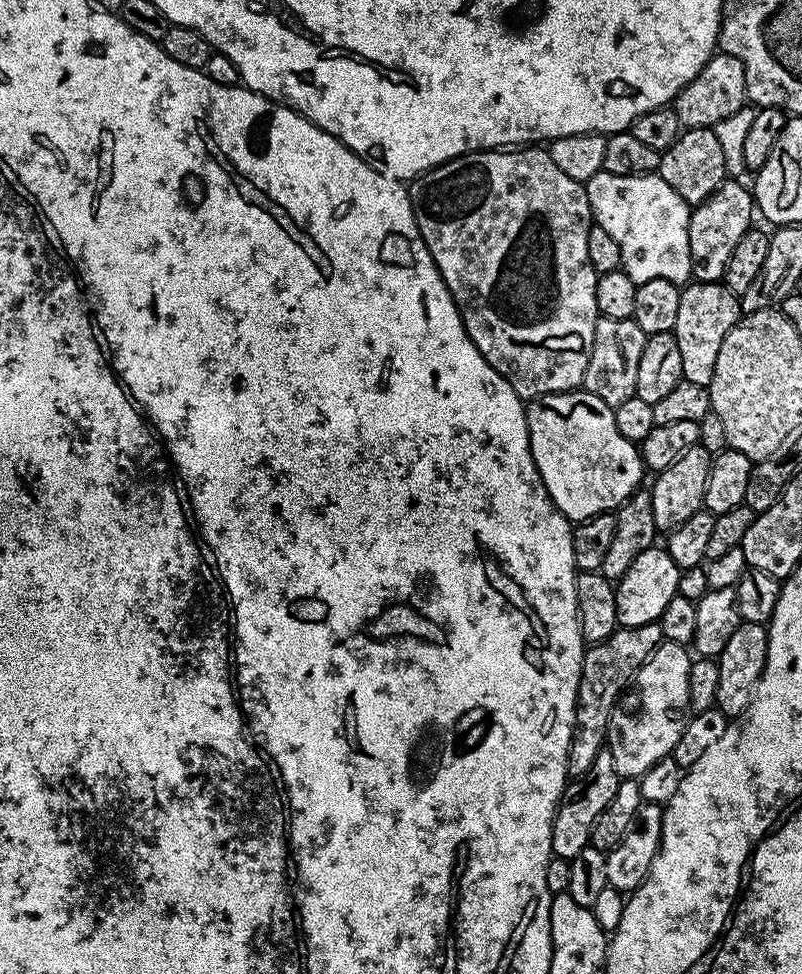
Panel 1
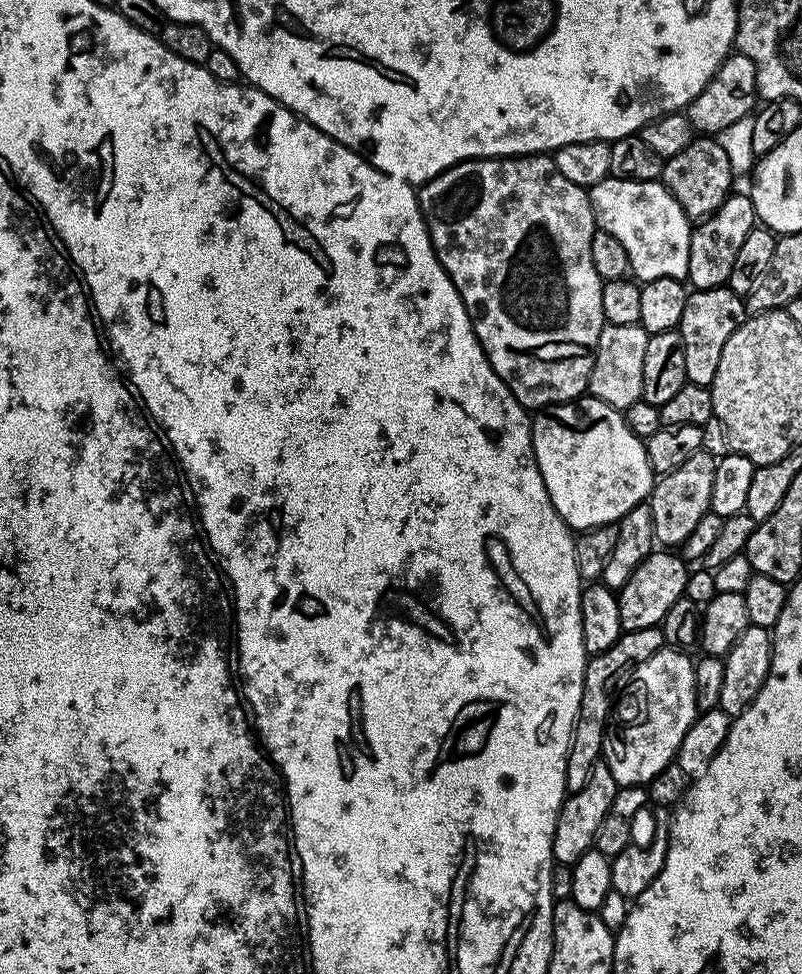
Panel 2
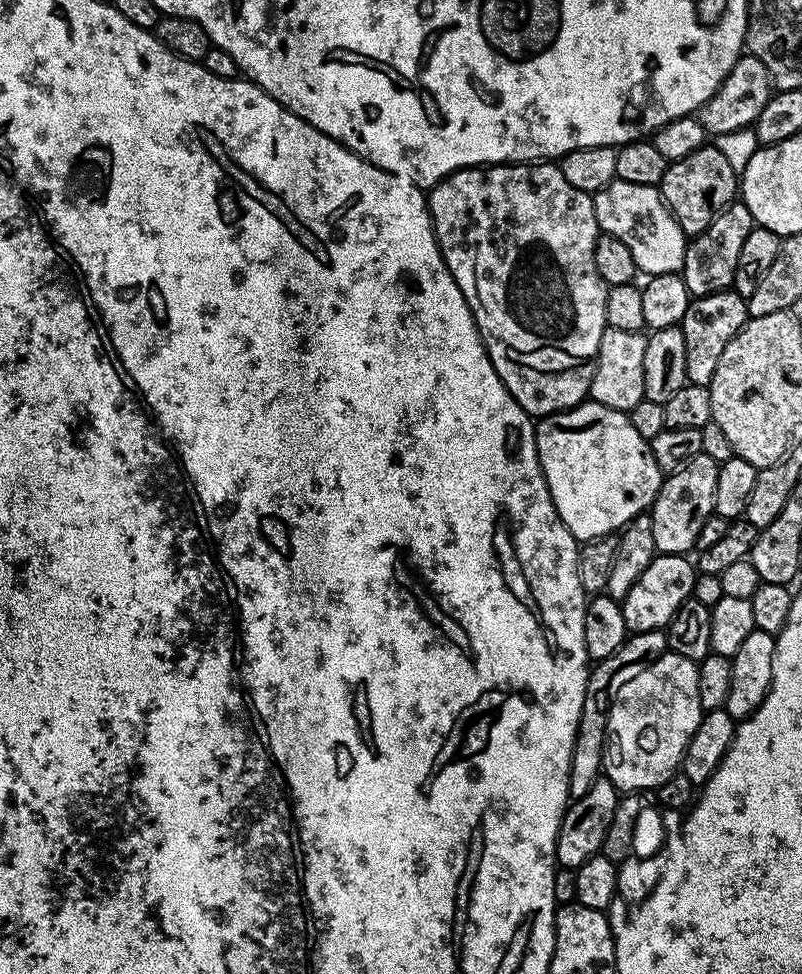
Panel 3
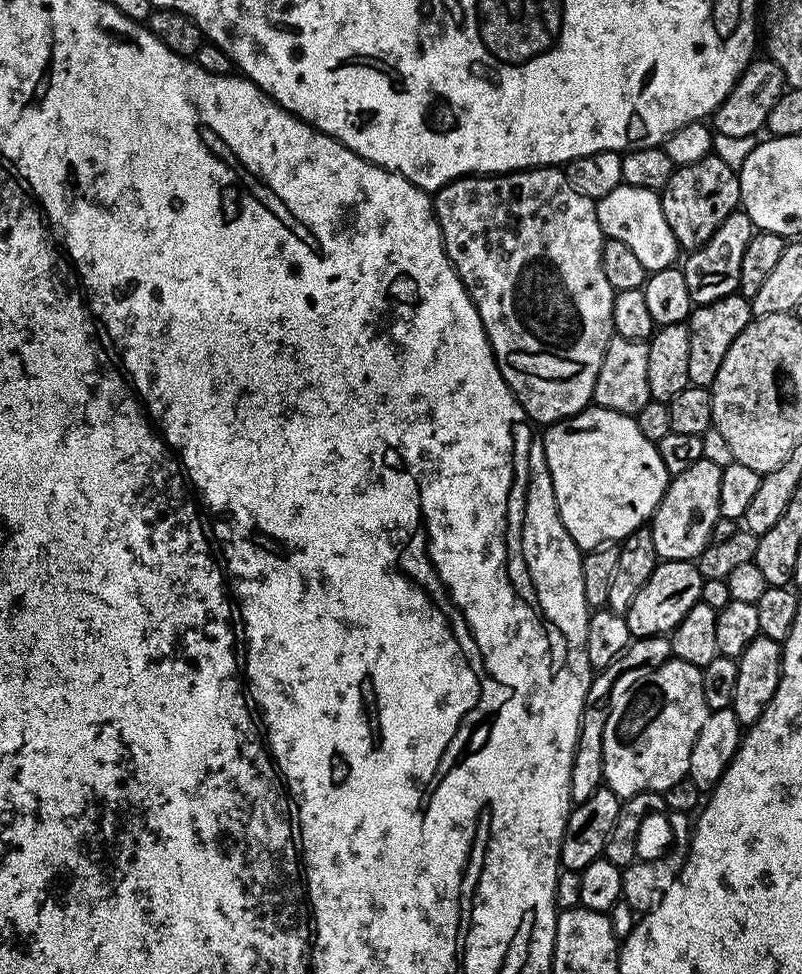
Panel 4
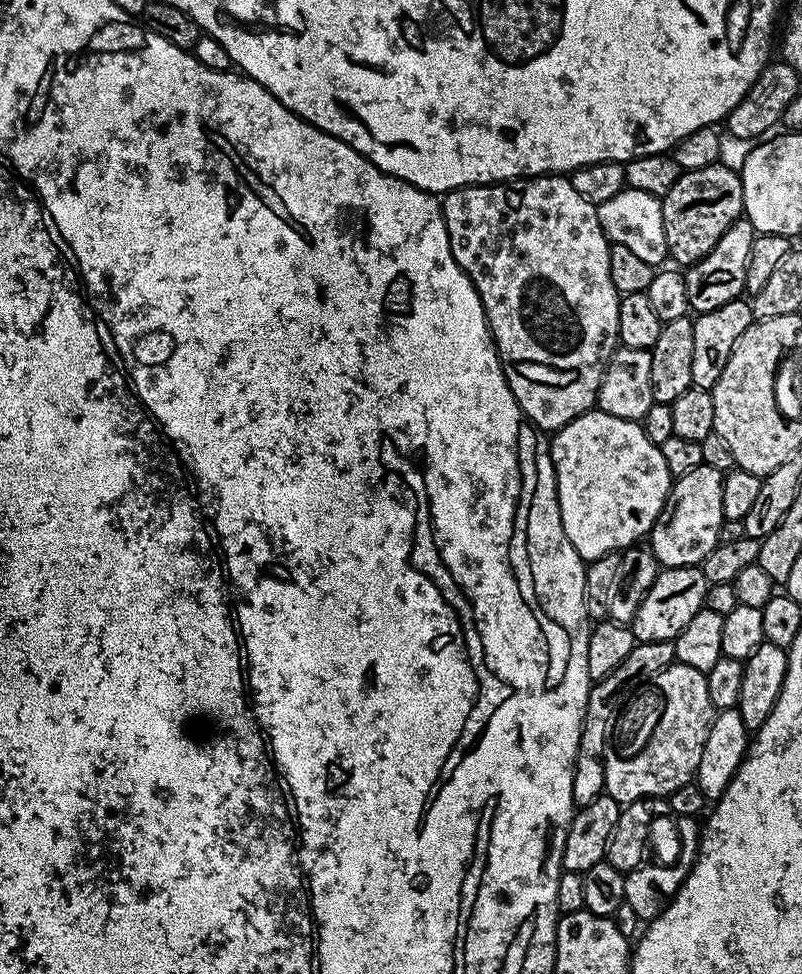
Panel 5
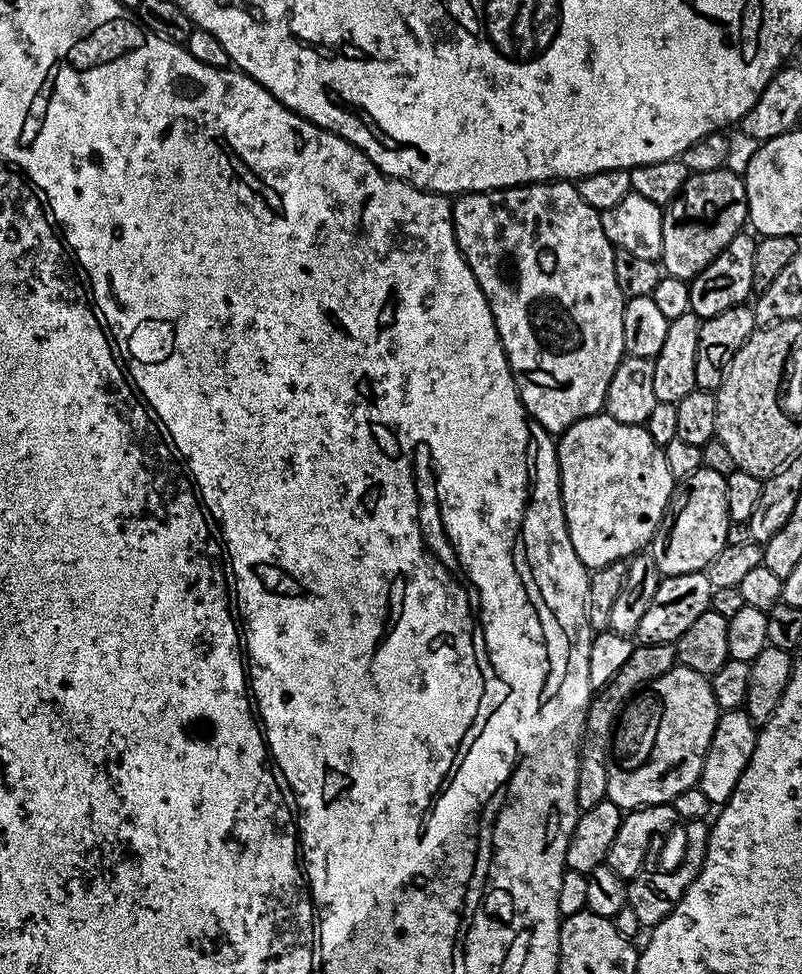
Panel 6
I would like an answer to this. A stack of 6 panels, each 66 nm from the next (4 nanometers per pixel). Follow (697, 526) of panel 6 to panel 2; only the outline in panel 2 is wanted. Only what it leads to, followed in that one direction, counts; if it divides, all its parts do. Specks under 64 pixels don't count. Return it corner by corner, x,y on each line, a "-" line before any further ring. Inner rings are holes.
698,451
678,470
663,473
653,483
650,503
654,514
655,543
660,546
682,546
694,526
710,511
710,489
714,486
714,470
717,457
706,451

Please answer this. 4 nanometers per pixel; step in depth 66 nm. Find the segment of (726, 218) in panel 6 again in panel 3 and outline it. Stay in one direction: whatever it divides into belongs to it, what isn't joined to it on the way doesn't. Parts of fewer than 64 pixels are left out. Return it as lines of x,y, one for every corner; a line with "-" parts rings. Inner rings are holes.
705,142
701,148
694,150
694,154
671,161
658,187
664,205
680,221
685,237
695,238
706,230
706,226
710,226
710,222
714,222
721,210
737,199
738,174
715,143

